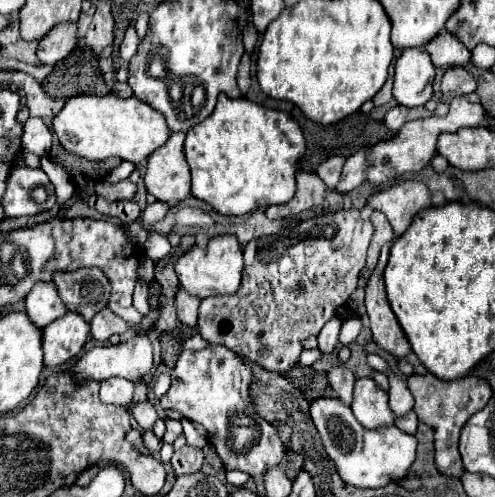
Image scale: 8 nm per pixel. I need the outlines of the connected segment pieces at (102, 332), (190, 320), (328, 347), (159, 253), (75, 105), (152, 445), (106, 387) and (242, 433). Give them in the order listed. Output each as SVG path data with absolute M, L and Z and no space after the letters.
M104 308L102 312L98 312L90 322L90 326L92 326L90 334L94 340L108 340L112 334L122 334L128 328L128 324L120 320L110 308Z
M178 288L178 292L176 292L176 310L178 310L178 318L180 318L182 324L196 326L198 306L200 306L198 298L194 298L188 292L184 292L182 288Z
M334 316L334 318L322 328L322 332L316 336L316 340L318 340L318 350L320 350L322 354L330 354L330 352L336 348L340 326L342 326L342 318L340 318L340 316Z
M148 232L148 238L144 242L144 250L146 250L146 256L152 258L154 262L162 260L168 252L170 252L170 242L168 242L168 236L166 234L160 234L160 232Z
M82 94L70 98L62 112L56 114L52 130L58 136L60 144L76 156L88 160L118 156L132 164L140 164L142 160L146 160L172 134L164 120L164 114L156 112L150 104L144 104L134 96L118 98L116 94L106 94L102 98Z
M152 430L142 432L142 442L144 442L144 446L146 446L152 454L154 454L154 452L160 452L160 448L162 448L162 440L156 438Z
M108 378L102 382L100 388L100 400L104 404L116 404L116 406L128 406L134 398L134 382L124 378Z
M210 344L200 352L182 350L172 372L172 386L160 398L160 404L164 410L180 412L184 418L208 418L208 424L214 424L216 428L212 444L224 462L224 468L242 470L254 478L262 476L270 466L280 464L286 450L280 444L276 428L256 412L248 392L252 382L252 370L226 346Z

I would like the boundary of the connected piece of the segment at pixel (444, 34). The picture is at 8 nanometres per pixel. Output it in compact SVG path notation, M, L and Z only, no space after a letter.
M440 30L436 40L430 40L424 46L424 50L430 54L434 66L446 66L446 68L466 66L472 58L470 50L464 48L464 44L460 44L460 40L452 36L448 30Z

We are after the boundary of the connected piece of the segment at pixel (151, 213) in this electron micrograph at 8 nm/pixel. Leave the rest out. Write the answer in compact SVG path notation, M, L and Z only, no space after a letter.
M154 202L154 204L146 206L144 212L142 212L142 228L150 230L152 224L160 222L164 218L164 208L166 208L164 202Z

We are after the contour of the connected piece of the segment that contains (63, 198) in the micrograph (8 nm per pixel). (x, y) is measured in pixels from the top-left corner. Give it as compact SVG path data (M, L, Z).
M42 157L40 164L40 167L47 174L55 187L57 202L62 205L72 197L75 192L69 174L62 166L52 162L48 157Z

